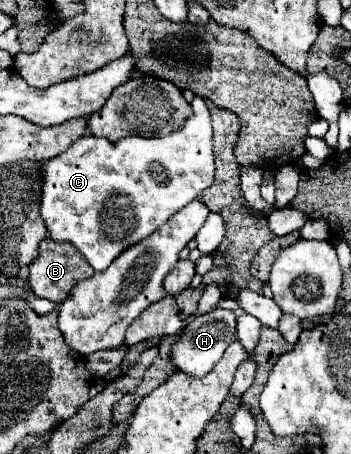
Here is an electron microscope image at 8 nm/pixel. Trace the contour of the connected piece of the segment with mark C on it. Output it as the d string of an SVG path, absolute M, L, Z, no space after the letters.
M195 95L191 121L167 137L123 137L115 143L85 135L61 155L41 163L41 217L49 237L73 243L95 271L103 271L131 245L147 239L181 207L201 197L215 179L213 129L205 99Z

